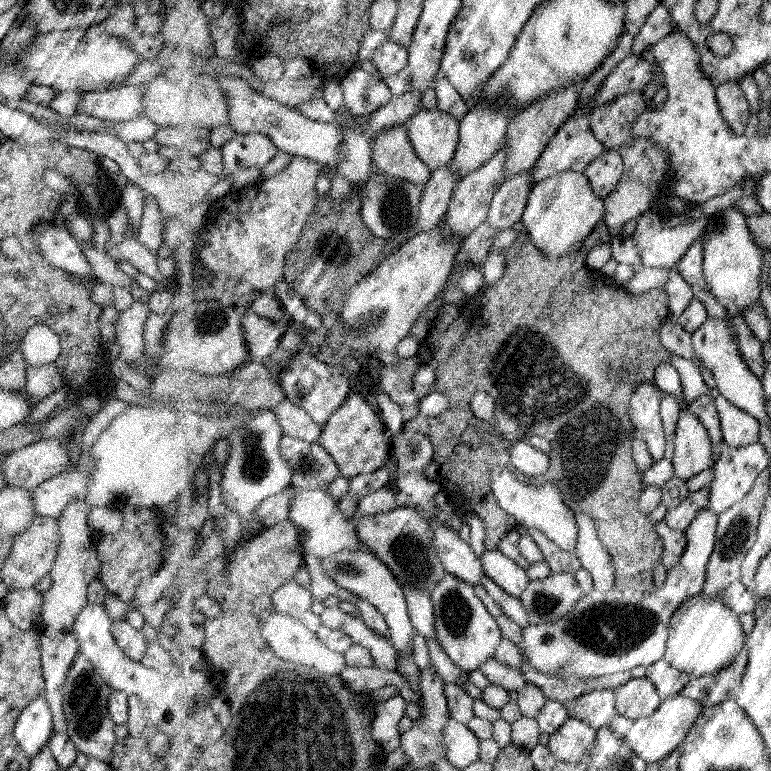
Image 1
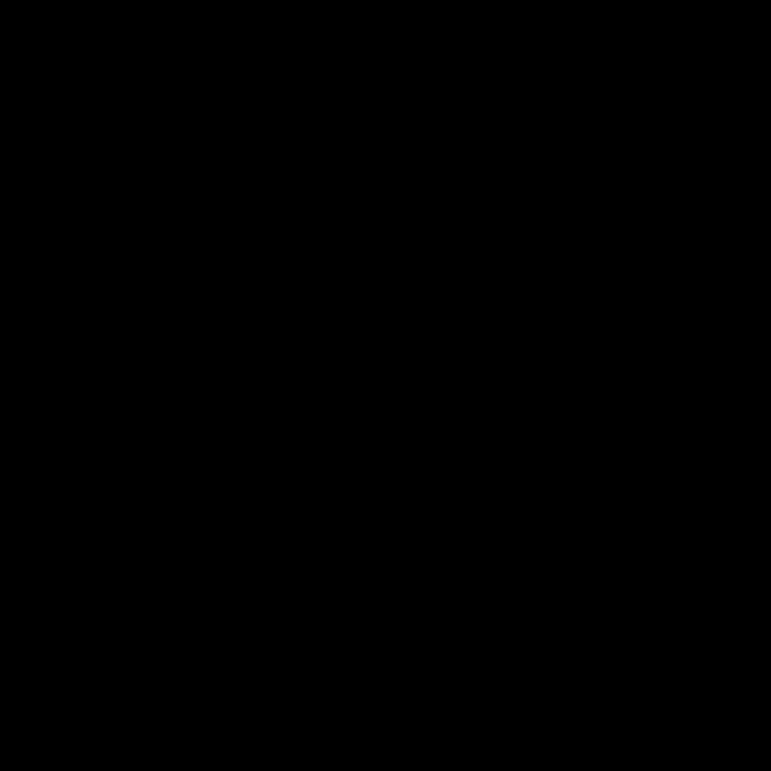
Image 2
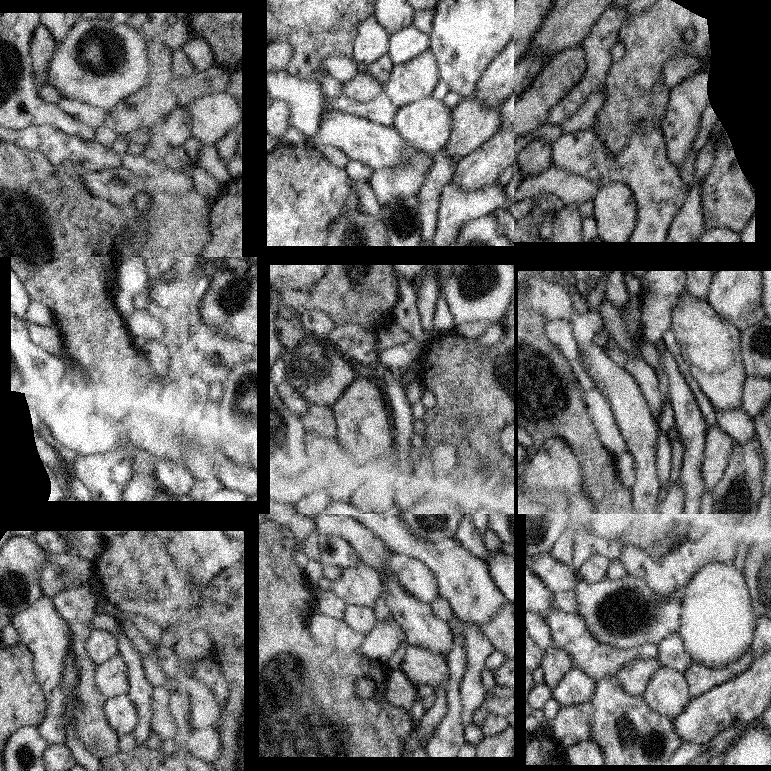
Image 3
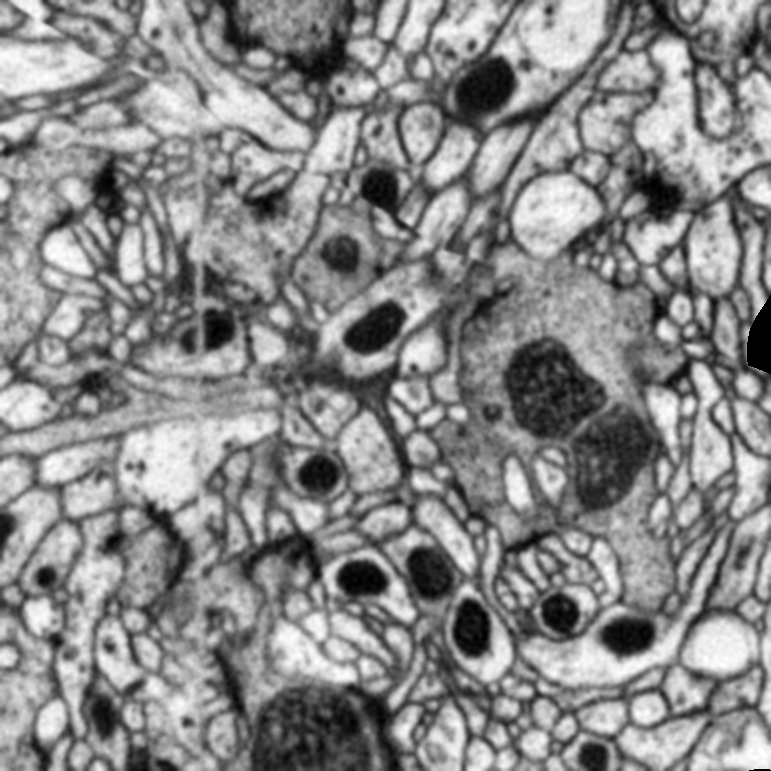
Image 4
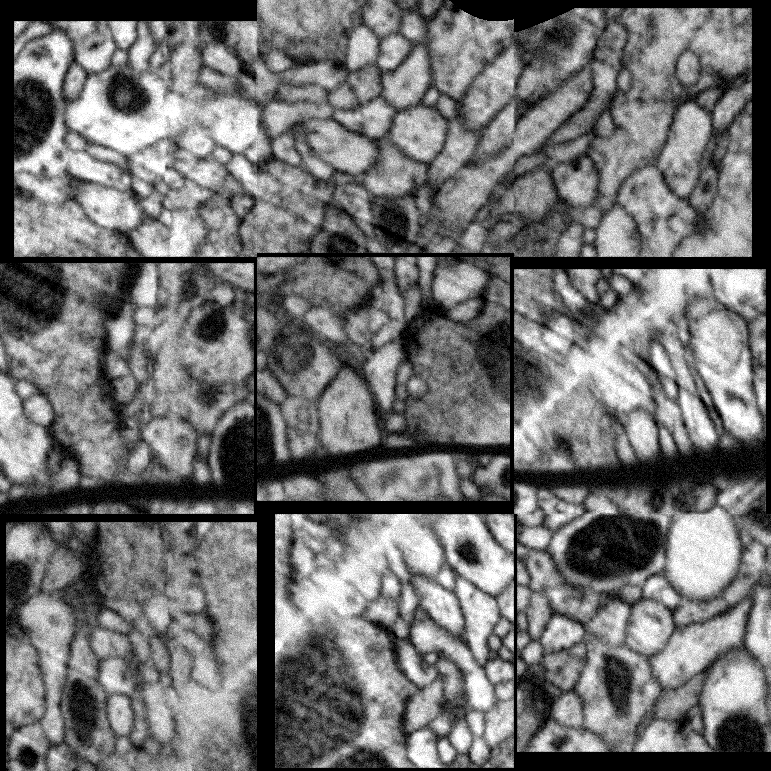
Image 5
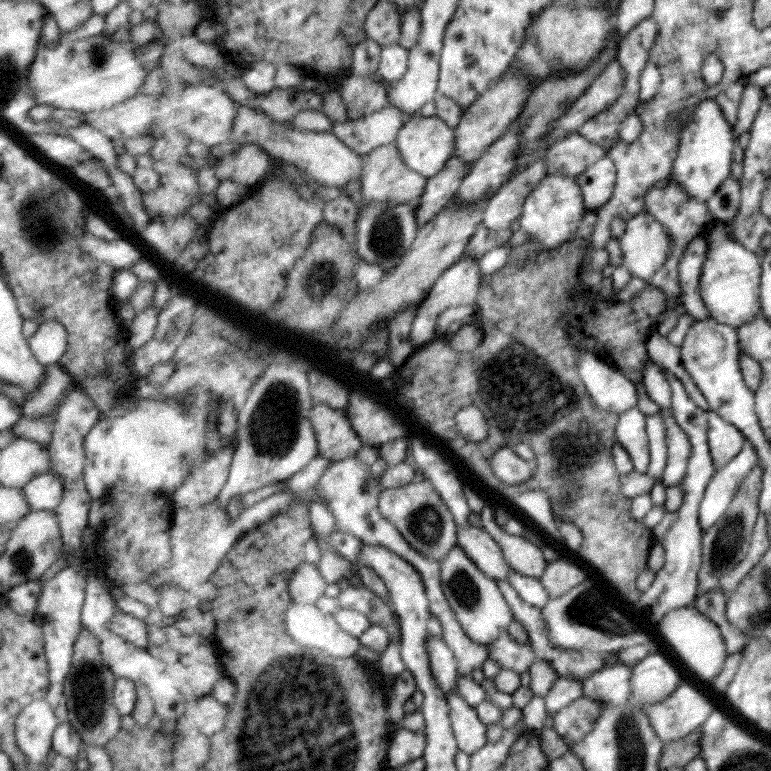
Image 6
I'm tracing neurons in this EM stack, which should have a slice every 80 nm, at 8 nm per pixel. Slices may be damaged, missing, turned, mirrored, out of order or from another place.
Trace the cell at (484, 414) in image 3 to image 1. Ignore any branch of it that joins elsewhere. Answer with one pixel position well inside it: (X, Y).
(543, 342)

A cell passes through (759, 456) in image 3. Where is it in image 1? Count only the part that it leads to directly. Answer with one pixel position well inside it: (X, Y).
(738, 532)

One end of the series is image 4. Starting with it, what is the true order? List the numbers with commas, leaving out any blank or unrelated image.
4, 1, 6, 5, 3

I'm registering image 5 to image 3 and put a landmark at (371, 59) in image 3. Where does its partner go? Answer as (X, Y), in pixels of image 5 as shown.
(364, 68)

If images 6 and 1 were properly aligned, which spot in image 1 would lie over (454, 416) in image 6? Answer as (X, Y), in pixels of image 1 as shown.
(469, 397)

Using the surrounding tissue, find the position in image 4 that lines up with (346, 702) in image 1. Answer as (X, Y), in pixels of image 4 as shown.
(360, 708)

